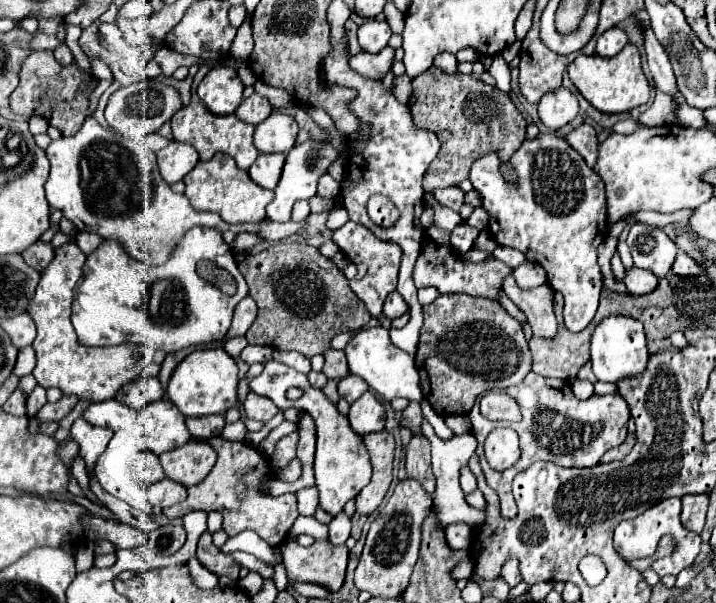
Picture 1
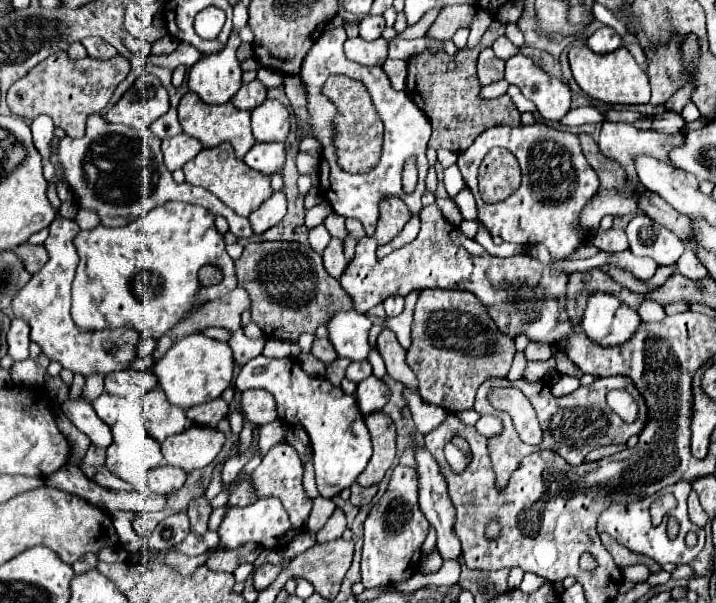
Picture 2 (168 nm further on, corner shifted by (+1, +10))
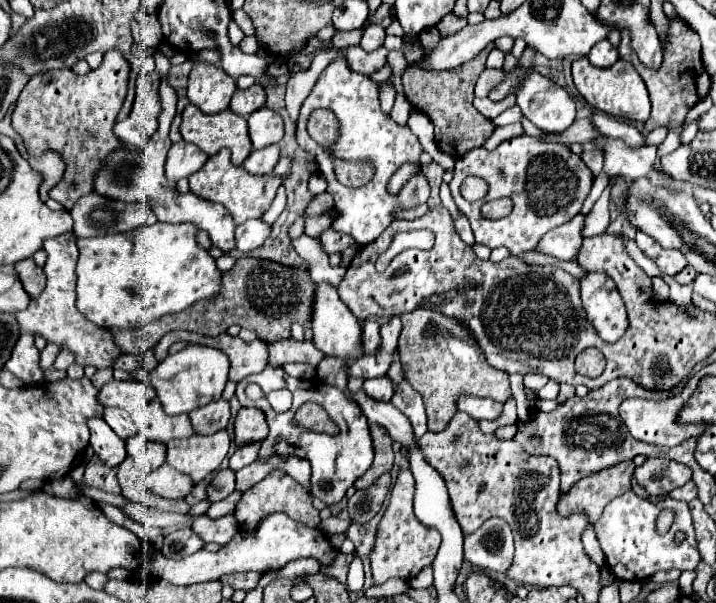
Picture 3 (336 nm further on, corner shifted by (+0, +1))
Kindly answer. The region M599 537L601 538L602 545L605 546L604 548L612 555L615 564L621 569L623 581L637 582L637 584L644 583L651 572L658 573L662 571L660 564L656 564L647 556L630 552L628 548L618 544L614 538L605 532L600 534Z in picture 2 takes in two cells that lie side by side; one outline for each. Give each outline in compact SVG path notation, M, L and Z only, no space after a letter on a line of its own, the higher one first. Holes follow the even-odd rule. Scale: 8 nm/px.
M605 532L600 534L599 537L601 538L600 541L602 542L602 545L605 546L604 548L606 548L608 552L610 552L610 555L613 557L612 559L614 559L615 564L617 564L619 569L635 564L645 564L652 573L662 571L660 564L656 564L656 562L647 556L630 552L628 548L622 546L622 544L618 544L614 538Z
M635 564L622 568L621 573L623 574L623 581L632 581L639 584L645 582L651 571L645 564Z

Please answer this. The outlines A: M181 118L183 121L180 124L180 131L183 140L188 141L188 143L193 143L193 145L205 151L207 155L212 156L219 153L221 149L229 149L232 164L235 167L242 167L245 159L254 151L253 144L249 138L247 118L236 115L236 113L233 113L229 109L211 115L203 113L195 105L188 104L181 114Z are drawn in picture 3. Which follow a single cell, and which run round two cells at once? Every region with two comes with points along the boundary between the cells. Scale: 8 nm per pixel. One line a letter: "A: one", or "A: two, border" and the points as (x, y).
A: one

